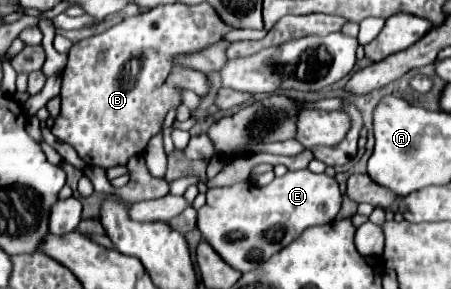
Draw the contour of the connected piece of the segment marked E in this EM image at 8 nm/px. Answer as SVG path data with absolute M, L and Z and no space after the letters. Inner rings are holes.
M308 169L286 173L284 177L276 177L270 185L258 187L258 185L244 185L236 183L232 187L220 187L220 189L208 189L206 193L206 205L198 209L198 229L202 231L204 239L216 249L216 253L236 271L246 273L258 267L260 263L268 261L274 253L290 245L306 227L312 225L326 225L332 223L340 211L342 193L338 189L338 183L334 177L316 175Z

